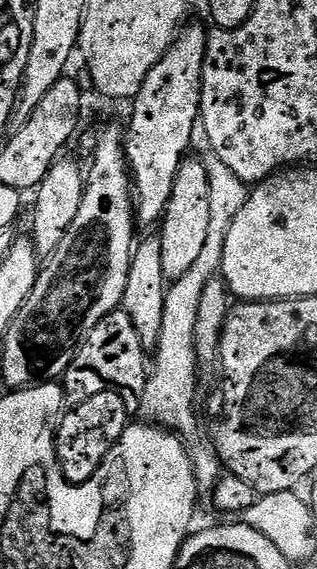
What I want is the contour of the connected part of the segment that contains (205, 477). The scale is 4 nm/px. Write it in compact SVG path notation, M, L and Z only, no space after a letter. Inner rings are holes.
M196 123L191 136L191 149L201 158L205 167L205 175L209 175L209 235L205 238L205 248L197 258L197 263L189 267L185 275L170 282L165 295L165 316L161 319L161 339L157 356L153 361L141 404L137 412L140 418L150 419L156 426L162 427L181 439L184 451L189 455L195 488L200 494L214 494L215 488L225 470L219 461L215 443L209 429L203 426L199 413L195 410L195 332L197 331L197 307L201 303L201 294L209 282L220 276L223 267L223 248L225 235L229 235L229 227L233 219L237 219L241 207L245 207L249 187L213 151L213 143L209 143L209 135L202 123ZM152 417L152 418L151 418Z

